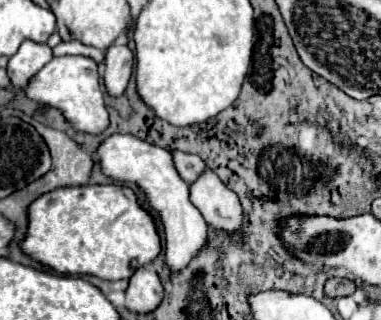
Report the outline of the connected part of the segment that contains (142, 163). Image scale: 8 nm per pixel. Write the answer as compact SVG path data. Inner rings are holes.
M111 134L95 150L97 164L105 176L117 182L137 184L149 206L155 210L165 232L165 264L171 274L181 272L201 250L209 248L207 222L189 198L189 182L185 182L173 162L173 154L165 148L153 146L131 134Z

